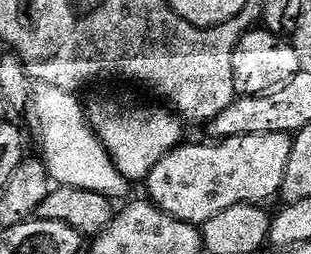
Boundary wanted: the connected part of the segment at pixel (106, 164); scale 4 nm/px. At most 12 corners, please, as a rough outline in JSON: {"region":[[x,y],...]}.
{"region":[[39,84],[53,183],[127,199],[128,179],[73,91]]}

